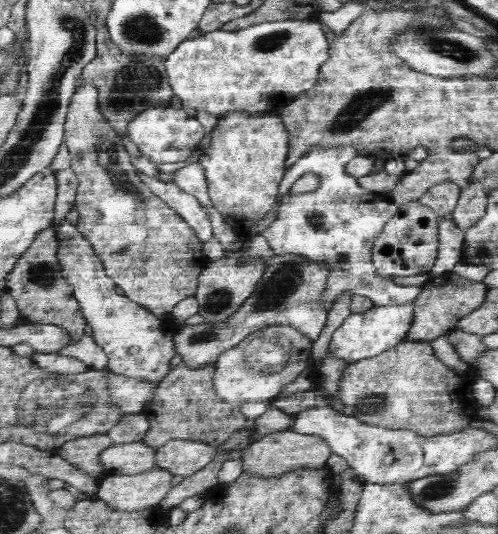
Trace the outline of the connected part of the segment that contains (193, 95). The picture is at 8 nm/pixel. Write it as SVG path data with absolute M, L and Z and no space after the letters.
M315 16L305 20L288 17L255 23L235 31L218 28L203 32L199 37L183 39L165 61L172 91L179 96L184 107L197 115L212 118L226 110L240 108L248 108L252 112L268 108L281 109L297 93L306 91L314 85L322 65L330 59L330 42L322 25L323 23Z

